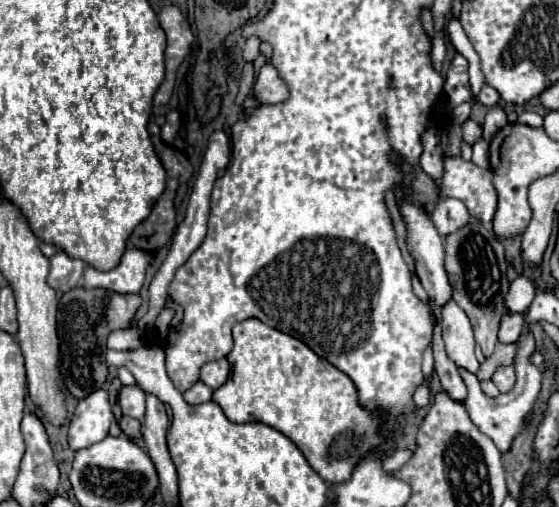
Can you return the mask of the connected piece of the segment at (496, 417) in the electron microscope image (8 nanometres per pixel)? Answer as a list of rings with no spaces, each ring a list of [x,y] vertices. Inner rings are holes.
[[[526,327],[526,329],[522,331],[520,339],[518,339],[518,351],[516,351],[516,359],[514,359],[516,385],[512,387],[512,391],[508,391],[508,393],[504,393],[504,395],[498,395],[498,397],[494,397],[494,399],[486,397],[486,395],[482,393],[480,381],[476,379],[476,375],[468,373],[466,369],[460,369],[460,375],[462,375],[462,379],[464,379],[466,387],[468,387],[468,397],[466,397],[466,401],[464,401],[464,407],[466,407],[468,415],[470,415],[470,419],[474,421],[474,425],[476,425],[484,435],[488,435],[488,437],[494,441],[494,445],[498,447],[500,453],[508,453],[508,451],[510,451],[514,437],[522,431],[522,427],[524,427],[524,423],[526,423],[526,419],[528,419],[528,415],[530,415],[530,411],[532,411],[532,405],[534,405],[534,401],[536,401],[536,397],[538,397],[538,393],[540,393],[542,373],[540,373],[540,369],[538,369],[536,365],[532,365],[532,361],[530,361],[530,357],[532,357],[536,351],[538,351],[538,349],[536,349],[534,335],[532,335],[532,331]]]

